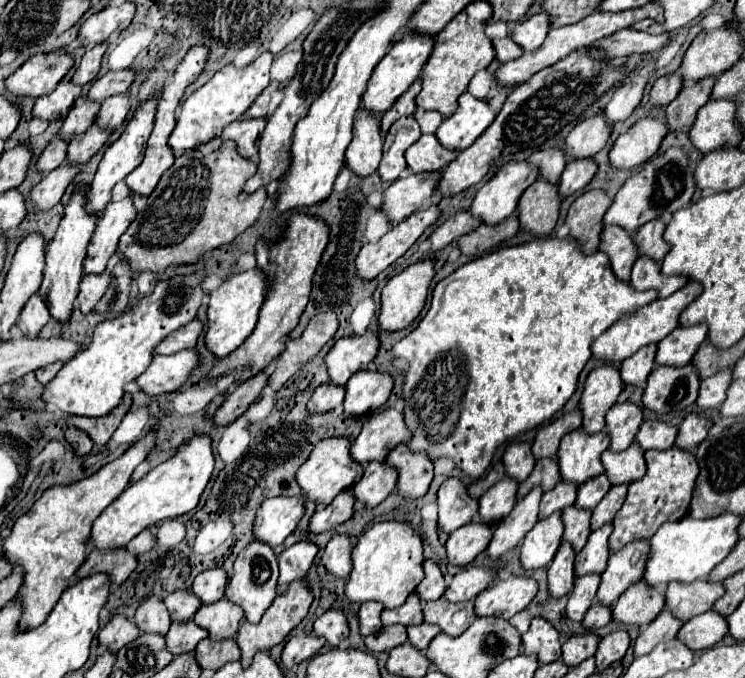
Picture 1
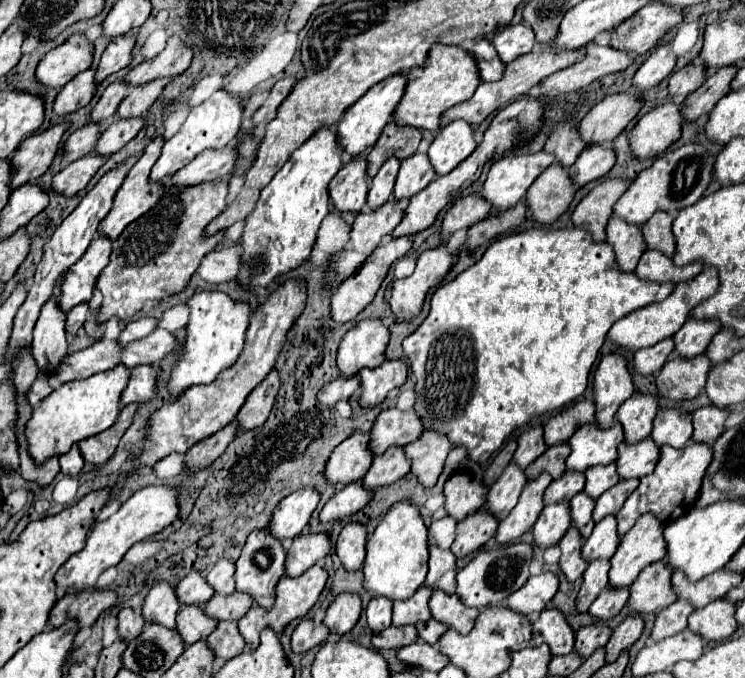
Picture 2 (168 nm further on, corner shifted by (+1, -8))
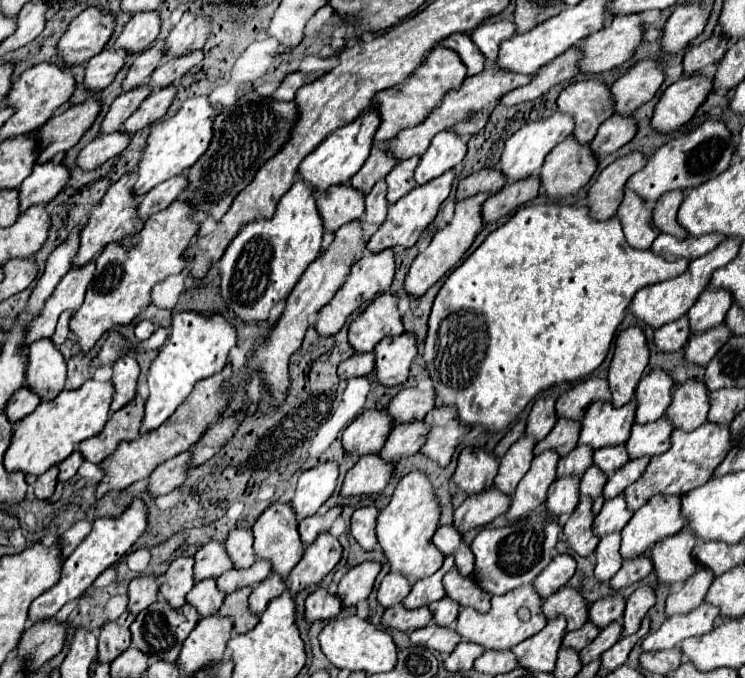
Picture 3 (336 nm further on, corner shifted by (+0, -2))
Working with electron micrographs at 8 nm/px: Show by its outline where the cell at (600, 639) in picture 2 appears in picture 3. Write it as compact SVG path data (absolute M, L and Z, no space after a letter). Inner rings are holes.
M618 594L608 596L608 598L598 600L598 602L594 602L594 604L590 606L590 610L588 610L588 616L590 616L590 618L588 618L588 620L590 620L596 628L606 628L608 624L618 622L618 620L622 618L624 606L626 606L626 602L624 602Z

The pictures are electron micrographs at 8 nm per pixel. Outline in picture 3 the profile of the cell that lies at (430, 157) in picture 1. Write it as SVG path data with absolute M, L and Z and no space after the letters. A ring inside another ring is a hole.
M412 156L406 158L402 162L398 162L392 172L386 176L388 182L388 202L394 204L398 198L402 198L408 190L412 190L416 184L412 182L412 172L416 170L416 166L420 164L420 156Z

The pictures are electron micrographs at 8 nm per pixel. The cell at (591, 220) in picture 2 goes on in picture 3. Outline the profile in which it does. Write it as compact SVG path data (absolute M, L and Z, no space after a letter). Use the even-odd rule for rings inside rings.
M630 152L600 172L588 190L588 210L596 222L606 222L616 214L624 198L624 184L642 166L644 156L640 152Z

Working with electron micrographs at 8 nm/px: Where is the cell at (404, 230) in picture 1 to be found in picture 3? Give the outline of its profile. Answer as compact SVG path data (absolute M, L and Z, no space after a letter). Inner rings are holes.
M380 250L380 254L372 254L372 252L364 252L364 256L352 266L350 278L344 282L344 286L336 292L336 296L320 310L320 316L316 320L316 330L322 336L330 336L336 334L344 322L348 320L348 316L360 308L362 302L372 300L376 294L386 292L392 284L394 278L394 250Z

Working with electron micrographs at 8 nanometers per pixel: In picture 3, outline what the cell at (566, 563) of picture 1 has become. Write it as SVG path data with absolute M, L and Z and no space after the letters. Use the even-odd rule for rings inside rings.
M582 498L576 510L572 512L572 516L568 518L568 522L564 524L566 544L582 558L588 558L590 554L594 554L598 546L598 538L592 534L594 514L590 512L590 506L592 506L592 500Z

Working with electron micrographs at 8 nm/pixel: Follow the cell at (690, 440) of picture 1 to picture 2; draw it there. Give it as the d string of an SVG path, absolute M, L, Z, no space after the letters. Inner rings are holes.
M705 406L695 410L693 414L693 438L695 442L711 442L725 432L725 420L729 416L727 408Z

